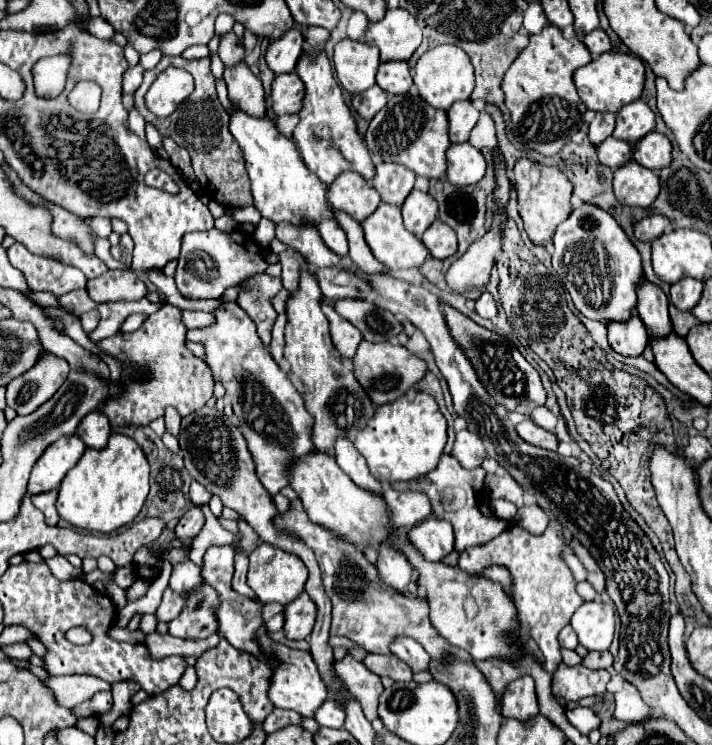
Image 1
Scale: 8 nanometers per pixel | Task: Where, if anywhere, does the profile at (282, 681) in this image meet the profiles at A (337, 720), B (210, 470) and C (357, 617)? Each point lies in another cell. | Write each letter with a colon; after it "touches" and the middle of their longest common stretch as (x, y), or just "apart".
A: touches (319, 707)
B: touches (319, 671)
C: apart

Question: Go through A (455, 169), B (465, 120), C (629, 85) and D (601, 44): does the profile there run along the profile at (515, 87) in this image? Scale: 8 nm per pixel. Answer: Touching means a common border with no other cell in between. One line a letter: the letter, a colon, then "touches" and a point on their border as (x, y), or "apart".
A: apart
B: apart
C: touches (575, 84)
D: touches (587, 49)

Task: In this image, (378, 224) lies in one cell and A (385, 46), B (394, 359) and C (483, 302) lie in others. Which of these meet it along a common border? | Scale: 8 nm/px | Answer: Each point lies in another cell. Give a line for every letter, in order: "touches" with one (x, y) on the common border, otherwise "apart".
A: apart
B: apart
C: apart

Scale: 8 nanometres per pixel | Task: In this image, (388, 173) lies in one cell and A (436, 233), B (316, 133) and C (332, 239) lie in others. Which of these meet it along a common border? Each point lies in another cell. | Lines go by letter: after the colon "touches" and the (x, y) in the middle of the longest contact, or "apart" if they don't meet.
A: apart
B: touches (375, 172)
C: apart

